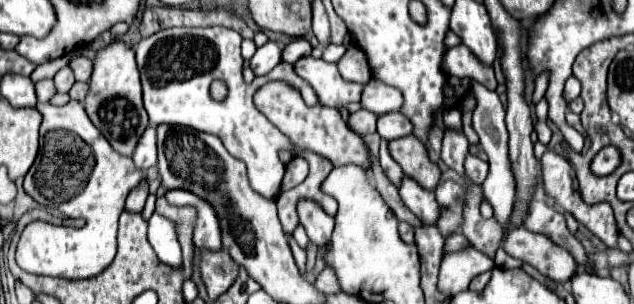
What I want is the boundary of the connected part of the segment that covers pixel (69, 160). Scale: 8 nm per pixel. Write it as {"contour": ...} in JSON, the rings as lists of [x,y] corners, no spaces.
{"contour":[[[70,101],[64,107],[38,103],[36,109],[42,113],[40,153],[24,177],[24,191],[40,205],[58,209],[66,217],[86,219],[86,225],[74,229],[32,221],[20,235],[16,263],[34,275],[64,277],[70,281],[90,279],[112,263],[118,247],[118,215],[124,209],[128,193],[146,175],[130,157],[122,157],[110,147],[88,119],[80,101]]]}

